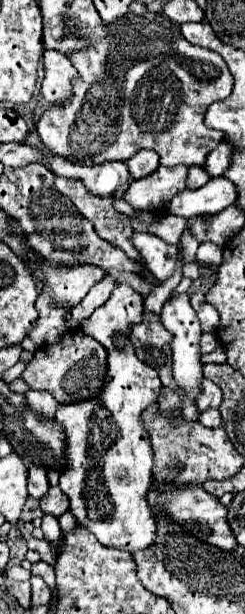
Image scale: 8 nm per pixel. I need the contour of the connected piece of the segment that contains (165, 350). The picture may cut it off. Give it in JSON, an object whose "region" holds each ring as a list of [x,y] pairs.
{"region":[[[144,313],[144,321],[130,329],[130,341],[136,347],[136,355],[158,371],[162,385],[178,393],[172,379],[172,333],[160,323],[160,315]]]}

